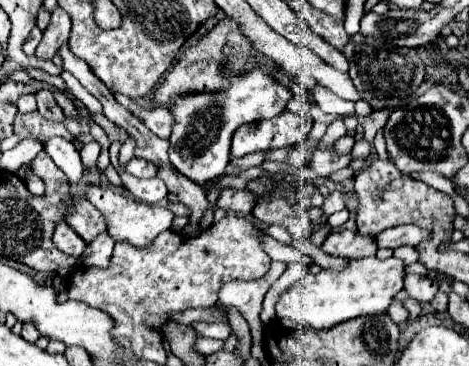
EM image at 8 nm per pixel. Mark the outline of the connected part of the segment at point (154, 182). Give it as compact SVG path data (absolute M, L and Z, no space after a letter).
M119 170L119 174L121 174L121 178L123 178L123 186L137 198L137 200L141 200L141 202L145 202L145 204L157 204L159 200L163 200L167 194L169 194L169 190L167 190L167 186L163 184L163 180L159 180L159 178L137 178L137 176L131 176L131 174L125 174L125 172L121 172Z

